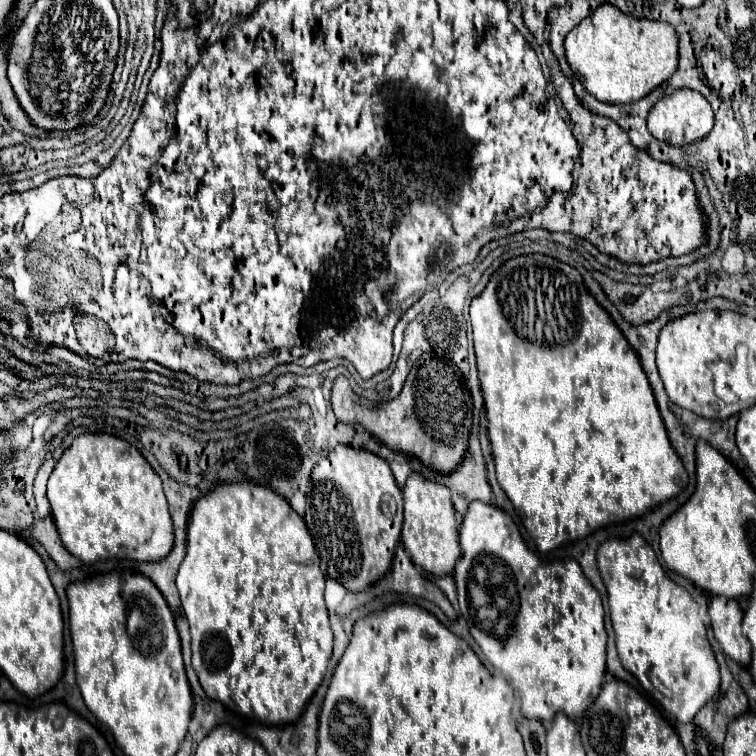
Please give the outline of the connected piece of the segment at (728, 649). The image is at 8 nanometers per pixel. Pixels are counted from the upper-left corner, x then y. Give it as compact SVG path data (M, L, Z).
M720 596L710 600L710 624L722 650L740 666L750 664L750 642L742 632L744 612L736 600L724 600Z

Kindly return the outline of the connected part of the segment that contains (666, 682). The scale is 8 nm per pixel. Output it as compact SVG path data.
M632 534L628 540L608 540L598 548L598 568L608 590L612 626L616 632L616 648L622 666L632 672L642 688L652 694L662 708L676 716L680 722L692 722L698 710L714 698L720 688L720 670L714 658L712 646L708 642L706 626L698 614L698 604L690 594L666 576L652 546L640 536Z

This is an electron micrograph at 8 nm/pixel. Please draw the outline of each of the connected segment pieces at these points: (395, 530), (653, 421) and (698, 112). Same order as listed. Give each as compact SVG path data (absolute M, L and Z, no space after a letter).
M336 446L326 458L318 462L312 472L312 490L308 494L304 522L308 526L308 532L312 534L328 576L340 582L348 592L362 592L382 580L390 570L394 548L400 540L402 530L402 490L398 488L392 470L388 468L388 464L384 464L384 460L372 456L372 452L366 450Z
M544 254L516 256L508 260L506 264L502 264L492 274L484 292L472 300L470 320L474 328L478 376L480 376L480 386L484 394L484 406L486 406L486 416L488 416L488 436L490 436L492 450L494 450L498 484L502 486L510 502L514 504L516 514L520 516L528 534L534 538L540 552L548 552L566 542L582 540L600 526L638 518L650 512L652 508L660 506L662 502L674 498L686 486L688 474L684 470L680 456L676 454L676 450L672 448L668 440L652 388L648 384L648 378L644 376L644 370L640 368L640 360L636 352L632 350L628 340L624 340L624 334L616 328L608 312L600 308L600 304L596 304L596 300L588 292L588 288L584 288L584 280L576 268L560 260L554 260L550 256L544 256Z
M682 88L660 98L648 114L650 134L660 142L666 142L670 146L680 146L680 148L704 138L712 130L712 126L714 126L714 110L710 102L700 92L690 88Z

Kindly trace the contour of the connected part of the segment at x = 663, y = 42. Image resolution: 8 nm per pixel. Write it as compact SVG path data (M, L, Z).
M600 4L564 42L566 58L586 90L604 102L630 104L660 88L678 68L678 34L672 24L634 18L612 4Z

